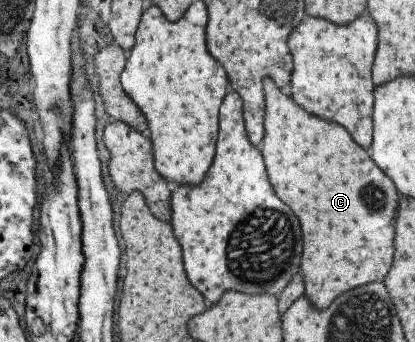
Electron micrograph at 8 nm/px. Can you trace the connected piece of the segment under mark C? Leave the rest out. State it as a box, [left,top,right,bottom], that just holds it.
[260,77,397,309]

